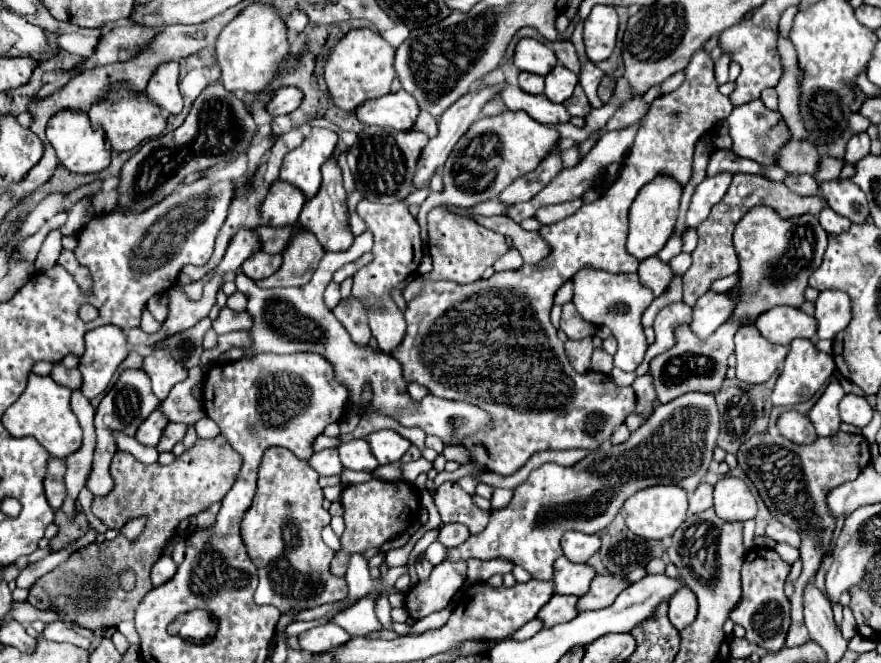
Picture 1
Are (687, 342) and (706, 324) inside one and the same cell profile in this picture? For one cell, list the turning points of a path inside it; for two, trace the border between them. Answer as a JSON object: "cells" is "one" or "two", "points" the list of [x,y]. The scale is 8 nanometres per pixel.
{"cells":"two","points":[[689,325],[698,338],[706,339],[714,335],[722,324],[729,321]]}

